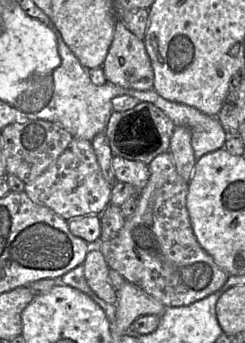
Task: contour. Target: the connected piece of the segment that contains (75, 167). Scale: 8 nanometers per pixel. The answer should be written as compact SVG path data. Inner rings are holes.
M73 138L58 159L33 182L25 184L28 197L69 221L91 214L100 215L110 204L112 187L103 177L92 141Z

